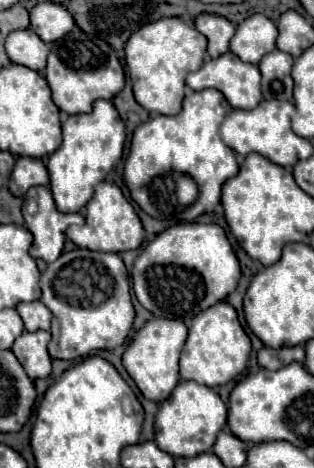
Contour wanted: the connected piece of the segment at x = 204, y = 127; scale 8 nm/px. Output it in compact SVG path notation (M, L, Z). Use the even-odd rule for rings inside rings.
M200 90L194 92L190 96L184 98L182 110L176 116L154 116L150 118L150 122L140 124L134 130L132 136L132 144L130 144L130 154L124 162L124 182L130 190L132 200L152 218L156 220L164 220L164 222L194 222L200 214L204 212L212 212L216 208L216 204L220 202L220 188L222 184L238 174L238 162L236 162L236 154L232 148L228 148L222 138L220 138L220 122L224 120L226 112L228 112L228 102L224 98L224 94L220 94L218 90ZM172 172L178 174L188 174L190 178L194 178L196 186L198 186L198 198L194 200L194 204L190 206L180 206L178 196L176 196L176 182L172 178Z

